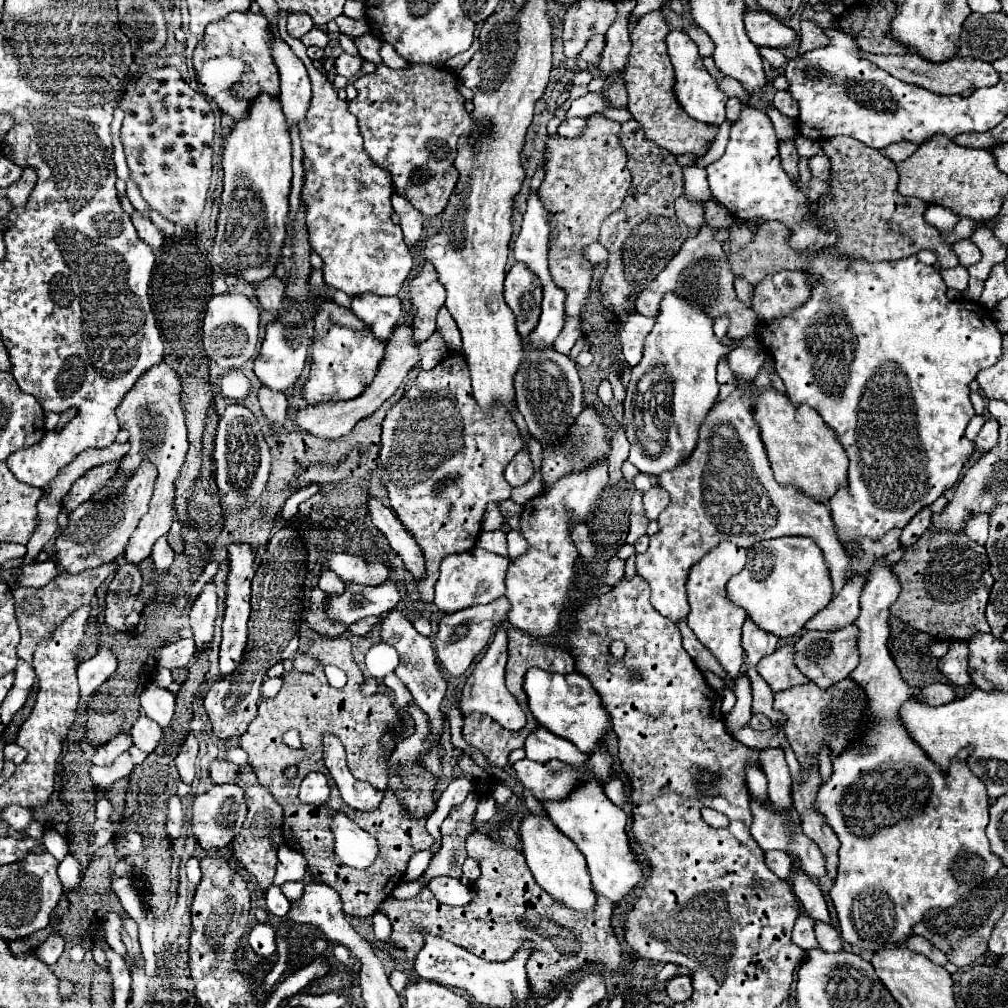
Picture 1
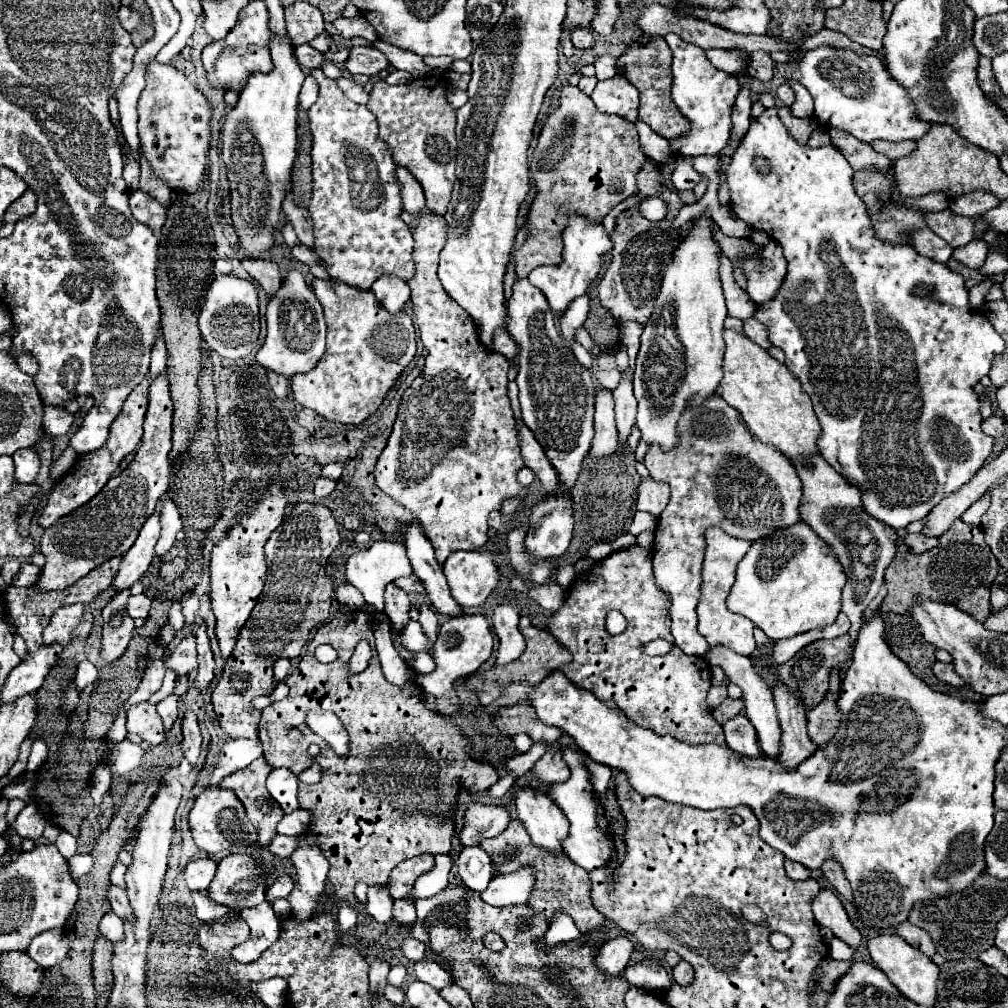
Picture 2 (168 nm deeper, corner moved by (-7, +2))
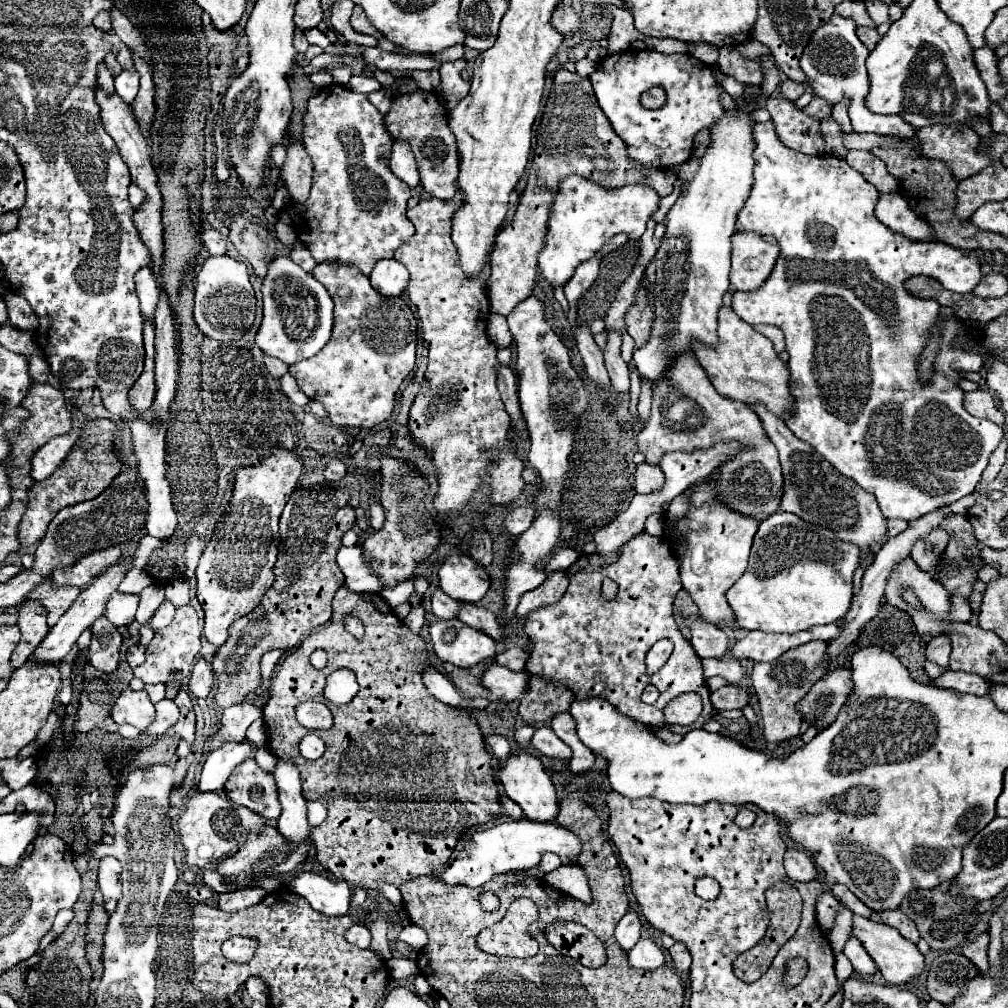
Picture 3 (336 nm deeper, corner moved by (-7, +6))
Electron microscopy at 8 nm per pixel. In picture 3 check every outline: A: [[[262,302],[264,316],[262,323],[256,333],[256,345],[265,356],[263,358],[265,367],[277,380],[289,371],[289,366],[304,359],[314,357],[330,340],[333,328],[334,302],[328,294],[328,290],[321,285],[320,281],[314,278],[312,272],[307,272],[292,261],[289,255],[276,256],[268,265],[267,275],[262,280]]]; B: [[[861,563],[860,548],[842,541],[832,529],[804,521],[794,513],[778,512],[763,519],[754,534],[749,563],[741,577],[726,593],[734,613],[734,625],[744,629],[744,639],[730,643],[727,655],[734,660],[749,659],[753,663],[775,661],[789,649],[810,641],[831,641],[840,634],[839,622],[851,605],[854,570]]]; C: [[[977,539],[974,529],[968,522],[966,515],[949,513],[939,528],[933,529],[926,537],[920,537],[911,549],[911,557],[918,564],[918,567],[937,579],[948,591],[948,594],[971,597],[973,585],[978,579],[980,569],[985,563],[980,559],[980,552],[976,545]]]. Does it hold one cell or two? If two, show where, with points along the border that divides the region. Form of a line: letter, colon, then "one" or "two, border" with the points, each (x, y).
A: two, border (265, 355), (269, 354), (277, 357), (288, 366)
B: two, border (837, 623), (831, 622), (815, 625), (792, 633), (763, 632), (759, 629), (744, 633)
C: two, border (939, 528), (948, 535), (948, 541), (936, 565), (937, 578)

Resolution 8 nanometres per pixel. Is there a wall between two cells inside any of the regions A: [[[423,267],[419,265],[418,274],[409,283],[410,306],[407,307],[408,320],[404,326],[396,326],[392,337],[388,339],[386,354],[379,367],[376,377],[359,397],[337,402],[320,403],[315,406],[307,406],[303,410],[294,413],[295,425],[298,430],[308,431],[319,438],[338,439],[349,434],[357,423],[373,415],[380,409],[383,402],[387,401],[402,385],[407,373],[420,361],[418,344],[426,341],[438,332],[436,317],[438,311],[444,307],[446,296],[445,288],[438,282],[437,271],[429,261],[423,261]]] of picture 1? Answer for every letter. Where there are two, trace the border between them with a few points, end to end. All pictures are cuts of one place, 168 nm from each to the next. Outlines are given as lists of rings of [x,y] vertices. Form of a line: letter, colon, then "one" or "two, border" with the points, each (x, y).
A: two, border (411, 305), (413, 310), (411, 315), (412, 338), (418, 343)

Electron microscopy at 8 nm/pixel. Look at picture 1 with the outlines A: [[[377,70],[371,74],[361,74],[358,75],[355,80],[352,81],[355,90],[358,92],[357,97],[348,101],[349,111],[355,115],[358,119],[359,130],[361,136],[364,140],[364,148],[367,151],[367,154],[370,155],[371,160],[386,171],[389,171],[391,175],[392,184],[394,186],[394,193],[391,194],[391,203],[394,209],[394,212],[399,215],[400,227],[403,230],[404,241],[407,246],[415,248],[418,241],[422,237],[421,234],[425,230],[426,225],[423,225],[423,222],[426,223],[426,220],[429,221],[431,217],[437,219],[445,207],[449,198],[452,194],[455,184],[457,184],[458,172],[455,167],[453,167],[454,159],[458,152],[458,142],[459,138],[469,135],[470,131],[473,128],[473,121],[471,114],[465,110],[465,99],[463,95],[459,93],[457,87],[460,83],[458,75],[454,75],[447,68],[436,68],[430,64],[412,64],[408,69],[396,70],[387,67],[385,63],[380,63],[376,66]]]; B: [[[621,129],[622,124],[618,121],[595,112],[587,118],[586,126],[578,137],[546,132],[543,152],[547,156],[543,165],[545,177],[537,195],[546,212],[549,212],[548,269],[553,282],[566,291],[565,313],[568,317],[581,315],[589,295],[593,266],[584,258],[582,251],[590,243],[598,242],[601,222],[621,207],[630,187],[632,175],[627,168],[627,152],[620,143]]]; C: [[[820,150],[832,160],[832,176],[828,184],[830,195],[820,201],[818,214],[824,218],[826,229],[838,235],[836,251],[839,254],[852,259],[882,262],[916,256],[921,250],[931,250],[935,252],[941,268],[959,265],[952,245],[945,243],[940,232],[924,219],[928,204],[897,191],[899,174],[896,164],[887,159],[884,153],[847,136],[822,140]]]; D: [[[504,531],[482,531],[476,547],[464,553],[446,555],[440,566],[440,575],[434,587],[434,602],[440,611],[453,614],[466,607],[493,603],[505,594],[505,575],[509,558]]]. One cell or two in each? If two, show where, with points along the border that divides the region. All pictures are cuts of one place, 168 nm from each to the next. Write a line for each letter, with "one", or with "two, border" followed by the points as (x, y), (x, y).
A: two, border (394, 192), (402, 194), (426, 219)
B: one
C: one
D: two, border (476, 546), (491, 551), (506, 556)

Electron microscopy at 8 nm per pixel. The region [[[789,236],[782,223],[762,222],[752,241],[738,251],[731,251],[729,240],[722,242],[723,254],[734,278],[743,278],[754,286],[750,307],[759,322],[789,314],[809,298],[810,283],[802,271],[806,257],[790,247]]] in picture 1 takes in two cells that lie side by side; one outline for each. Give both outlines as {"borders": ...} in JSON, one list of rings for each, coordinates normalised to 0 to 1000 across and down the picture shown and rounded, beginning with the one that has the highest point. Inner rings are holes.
{"borders":[[[[756,220],[746,239],[732,249],[725,249],[723,238],[716,240],[720,261],[723,261],[728,276],[737,276],[745,283],[751,283],[761,273],[778,268],[796,268],[800,255],[789,250],[783,243],[783,234],[779,224],[772,220]]],[[[796,268],[767,270],[748,283],[744,305],[753,319],[761,319],[794,305],[803,293],[804,281]]]]}

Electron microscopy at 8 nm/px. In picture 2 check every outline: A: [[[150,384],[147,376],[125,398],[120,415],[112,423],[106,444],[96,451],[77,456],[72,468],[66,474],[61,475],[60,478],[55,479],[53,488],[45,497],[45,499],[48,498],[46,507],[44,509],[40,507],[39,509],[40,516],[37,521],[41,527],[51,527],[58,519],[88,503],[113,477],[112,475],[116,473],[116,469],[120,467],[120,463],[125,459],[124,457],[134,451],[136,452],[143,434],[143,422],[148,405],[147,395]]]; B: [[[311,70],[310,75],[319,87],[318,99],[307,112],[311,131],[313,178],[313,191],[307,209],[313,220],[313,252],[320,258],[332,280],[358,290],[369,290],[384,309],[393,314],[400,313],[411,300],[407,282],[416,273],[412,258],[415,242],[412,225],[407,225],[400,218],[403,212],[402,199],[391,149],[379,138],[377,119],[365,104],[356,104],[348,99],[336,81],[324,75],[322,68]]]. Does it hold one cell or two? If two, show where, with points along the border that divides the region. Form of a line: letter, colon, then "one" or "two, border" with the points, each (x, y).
A: one
B: two, border (406, 282), (399, 276), (384, 274), (369, 289)

